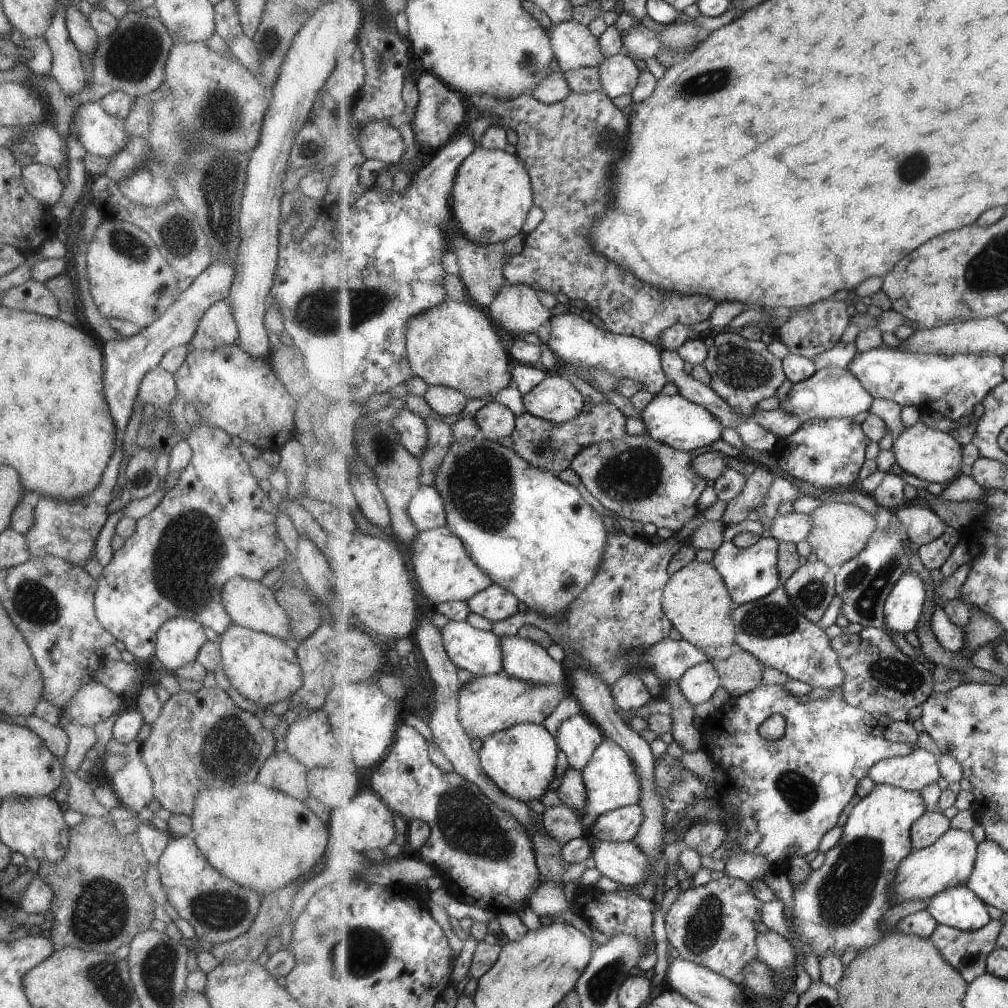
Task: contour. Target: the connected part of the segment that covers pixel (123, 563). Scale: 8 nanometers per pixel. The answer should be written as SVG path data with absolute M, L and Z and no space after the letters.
M200 423L191 432L185 434L187 444L192 450L192 455L188 465L181 471L177 482L168 491L163 493L159 504L155 505L151 512L136 520L135 532L131 533L129 538L124 540L123 546L119 550L112 552L109 564L106 564L96 580L97 588L94 592L94 611L102 627L111 633L119 642L123 642L127 651L133 654L138 664L147 660L154 655L156 643L156 632L158 628L167 620L174 619L176 616L182 616L184 619L191 619L198 622L201 626L211 628L219 636L224 633L224 630L233 623L227 611L224 609L220 592L222 586L236 576L252 581L259 581L267 572L271 570L280 570L280 565L287 558L288 549L277 535L275 529L275 518L279 514L277 507L269 501L267 493L258 485L258 480L253 477L249 471L249 464L241 455L241 452L231 444L230 436L220 428L210 427L209 425Z

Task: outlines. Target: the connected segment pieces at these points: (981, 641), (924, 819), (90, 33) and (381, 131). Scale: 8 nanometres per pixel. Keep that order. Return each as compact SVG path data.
M974 605L971 609L971 618L964 629L964 647L975 652L978 648L989 644L993 640L1001 639L1005 629L996 621L995 617L983 612L981 608Z
M925 811L912 828L912 843L915 849L924 849L935 844L951 828L951 820L943 811Z
M75 5L65 8L64 21L69 38L73 41L80 54L92 58L99 38L89 24L88 19L78 11Z
M370 121L359 132L359 144L368 159L397 164L407 152L401 131L383 121Z

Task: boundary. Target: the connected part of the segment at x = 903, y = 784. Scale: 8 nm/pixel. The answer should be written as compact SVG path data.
M925 749L876 762L869 771L875 784L895 785L908 791L922 791L941 778L939 757Z

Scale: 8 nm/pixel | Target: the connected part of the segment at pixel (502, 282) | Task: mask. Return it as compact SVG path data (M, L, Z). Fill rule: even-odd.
M521 231L513 237L513 240L492 245L478 245L469 239L456 239L452 242L451 251L458 257L459 276L464 280L468 288L469 300L479 307L489 306L495 299L500 290L508 283L504 273L503 258L505 252L523 252L526 245L528 234Z

